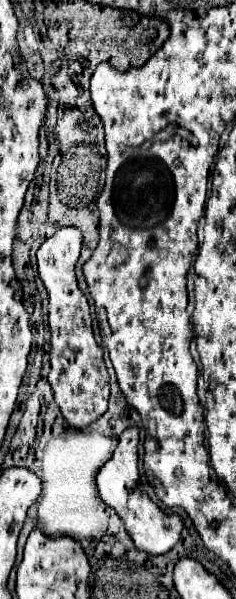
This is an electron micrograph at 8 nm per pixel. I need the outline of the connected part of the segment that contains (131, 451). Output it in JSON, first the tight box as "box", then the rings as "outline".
{"box":[97,428,183,554],"outline":[[[127,428],[119,436],[119,444],[115,448],[113,458],[99,470],[97,486],[103,502],[111,506],[119,518],[123,520],[129,536],[133,538],[135,546],[149,554],[165,554],[169,552],[181,536],[183,520],[179,514],[165,514],[145,492],[139,488],[139,466],[137,466],[137,448],[139,448],[139,428]]]}

